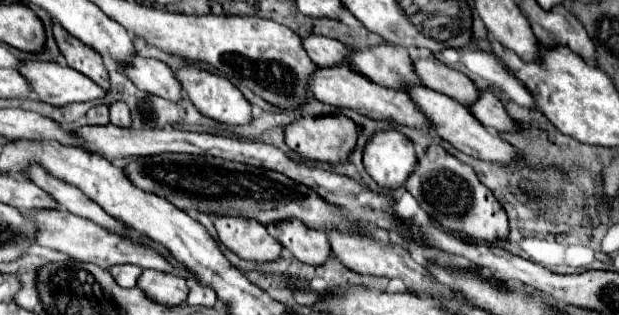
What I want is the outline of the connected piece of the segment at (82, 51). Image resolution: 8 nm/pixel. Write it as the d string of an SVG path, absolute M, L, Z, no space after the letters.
M53 21L53 37L55 37L63 57L67 59L69 67L73 67L79 73L87 75L89 79L93 79L99 87L103 87L103 89L109 87L107 69L103 65L101 55L95 53L93 47L87 47L85 43L79 43L79 39L67 35L67 31L63 31L63 27L59 27L59 23L55 23L55 21Z

